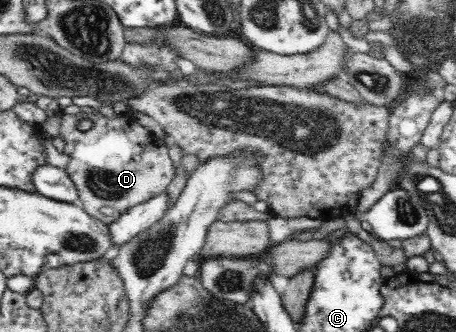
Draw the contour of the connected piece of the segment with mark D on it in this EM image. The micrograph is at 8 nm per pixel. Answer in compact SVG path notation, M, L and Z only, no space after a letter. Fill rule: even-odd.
M83 109L74 116L59 114L62 119L59 137L65 142L64 154L70 157L65 170L74 181L78 189L79 205L87 214L110 225L119 220L133 206L167 190L174 176L174 162L168 154L167 143L160 137L151 135L148 130L137 124L135 119L129 115L108 119L102 114L94 115L87 109ZM82 120L90 120L92 128L84 132L78 130L78 124Z

